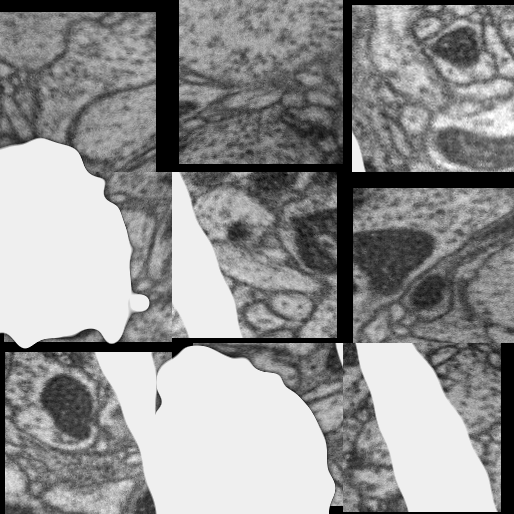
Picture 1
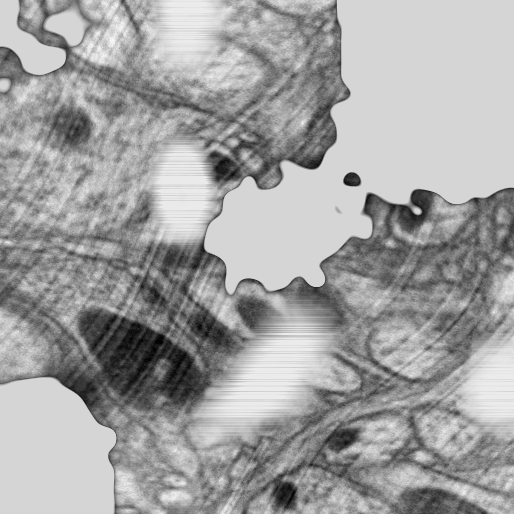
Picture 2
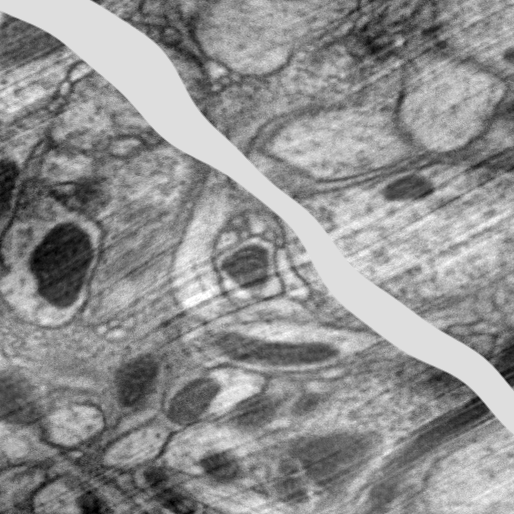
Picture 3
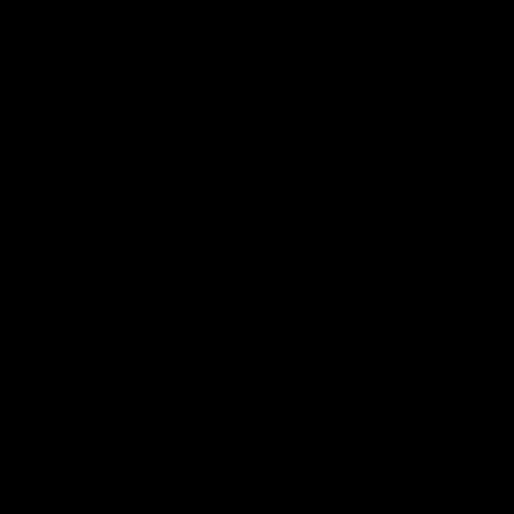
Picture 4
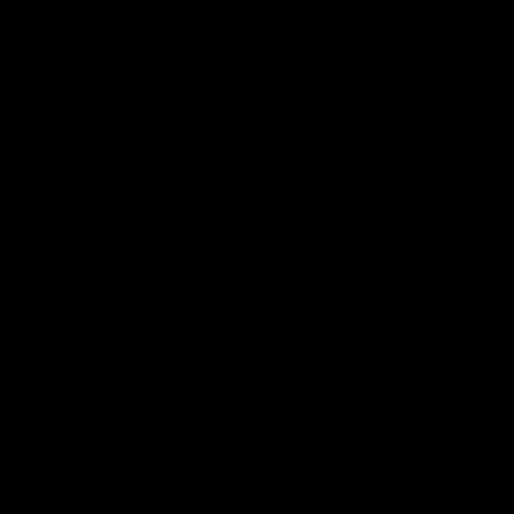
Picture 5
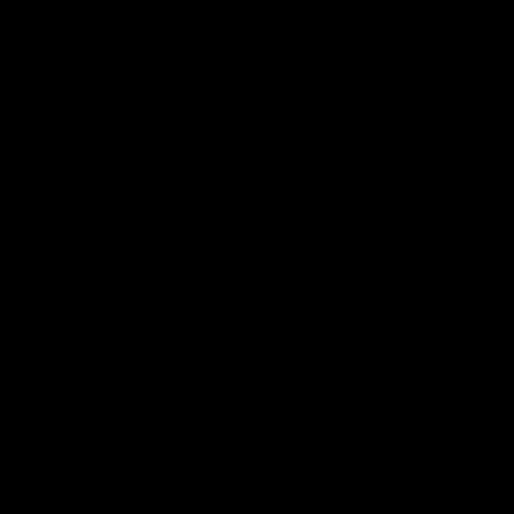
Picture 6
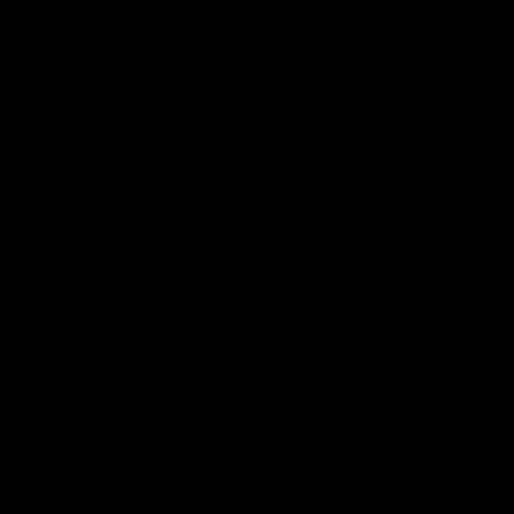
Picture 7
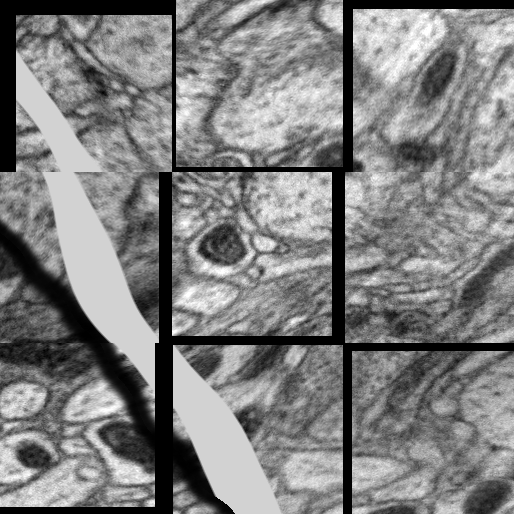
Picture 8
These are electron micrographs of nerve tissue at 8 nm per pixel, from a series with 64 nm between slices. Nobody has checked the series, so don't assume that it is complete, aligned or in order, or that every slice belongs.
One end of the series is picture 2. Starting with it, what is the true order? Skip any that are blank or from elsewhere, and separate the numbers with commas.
2, 1, 3, 8

